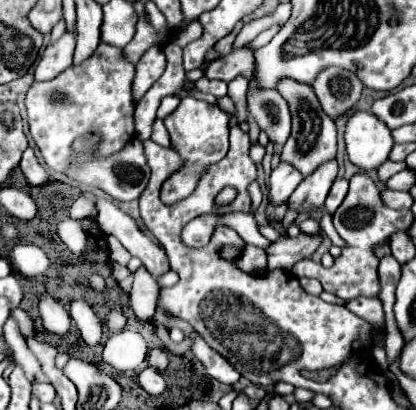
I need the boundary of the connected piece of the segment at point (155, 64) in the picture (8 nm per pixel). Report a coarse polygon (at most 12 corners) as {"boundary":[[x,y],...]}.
{"boundary":[[149,48],[137,62],[133,100],[165,72],[163,48]]}

